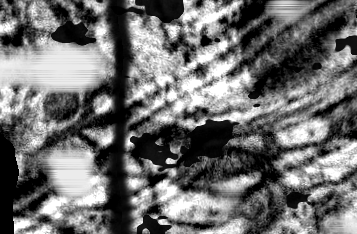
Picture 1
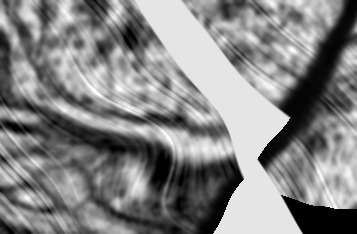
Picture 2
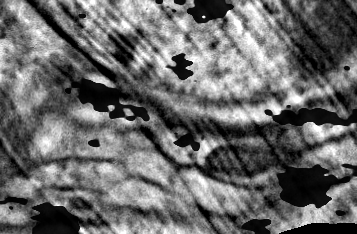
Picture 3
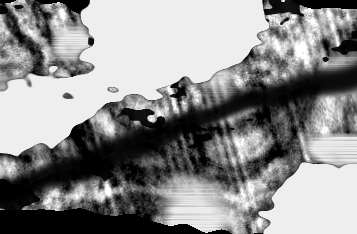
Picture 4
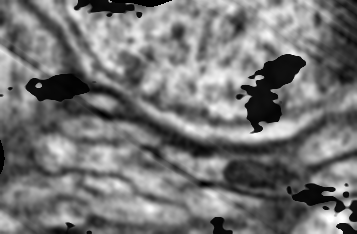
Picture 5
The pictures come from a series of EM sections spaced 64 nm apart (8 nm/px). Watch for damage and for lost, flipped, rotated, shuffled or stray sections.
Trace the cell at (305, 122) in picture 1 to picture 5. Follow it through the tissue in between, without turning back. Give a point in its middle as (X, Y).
(333, 140)

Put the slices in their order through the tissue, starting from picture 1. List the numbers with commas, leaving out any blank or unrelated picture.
1, 3, 5, 2, 4

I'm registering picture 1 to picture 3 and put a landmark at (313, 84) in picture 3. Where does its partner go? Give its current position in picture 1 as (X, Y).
(282, 98)

